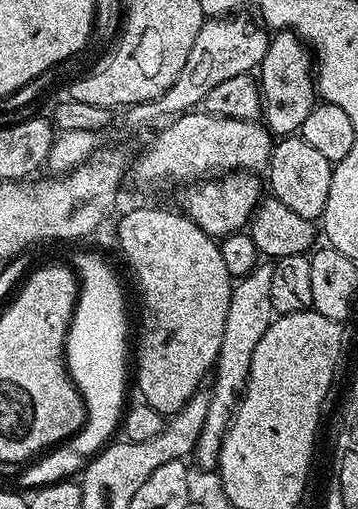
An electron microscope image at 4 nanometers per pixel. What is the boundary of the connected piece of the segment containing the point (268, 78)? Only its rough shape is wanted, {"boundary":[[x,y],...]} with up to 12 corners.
{"boundary":[[279,30],[256,71],[271,135],[294,136],[316,105],[312,51]]}

